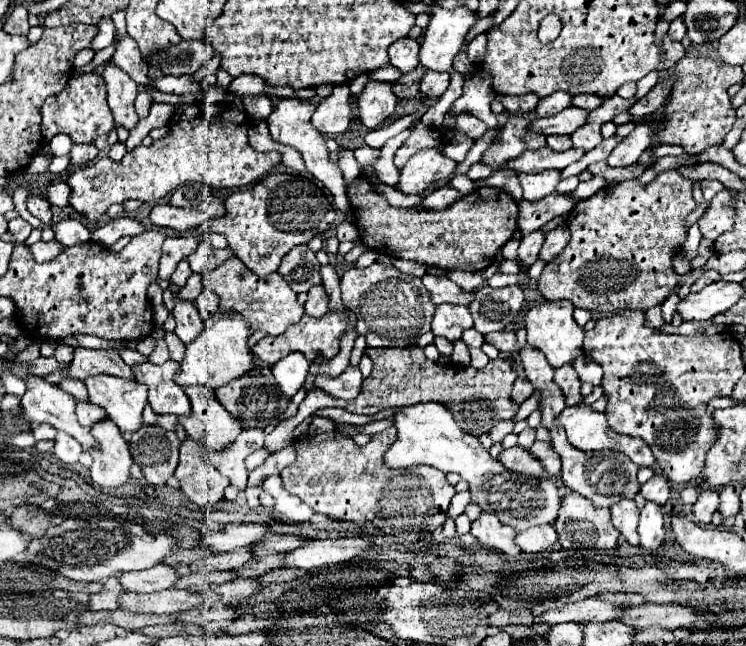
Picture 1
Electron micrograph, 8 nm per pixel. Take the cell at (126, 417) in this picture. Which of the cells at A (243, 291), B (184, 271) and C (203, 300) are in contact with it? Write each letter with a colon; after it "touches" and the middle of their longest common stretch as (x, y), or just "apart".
A: apart
B: apart
C: apart

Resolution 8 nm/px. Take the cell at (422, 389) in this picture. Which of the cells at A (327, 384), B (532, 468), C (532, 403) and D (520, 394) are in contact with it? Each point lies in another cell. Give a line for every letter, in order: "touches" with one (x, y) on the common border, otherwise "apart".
A: touches (340, 398)
B: apart
C: touches (517, 412)
D: touches (512, 389)

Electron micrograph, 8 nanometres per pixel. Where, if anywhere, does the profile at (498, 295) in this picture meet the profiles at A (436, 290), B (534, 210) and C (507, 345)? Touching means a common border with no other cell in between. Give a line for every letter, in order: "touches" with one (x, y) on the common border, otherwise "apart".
A: touches (472, 297)
B: apart
C: touches (496, 331)

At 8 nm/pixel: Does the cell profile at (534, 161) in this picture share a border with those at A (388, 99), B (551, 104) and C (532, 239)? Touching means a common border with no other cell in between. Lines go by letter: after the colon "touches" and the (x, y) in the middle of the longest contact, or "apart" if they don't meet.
A: apart
B: apart
C: apart

